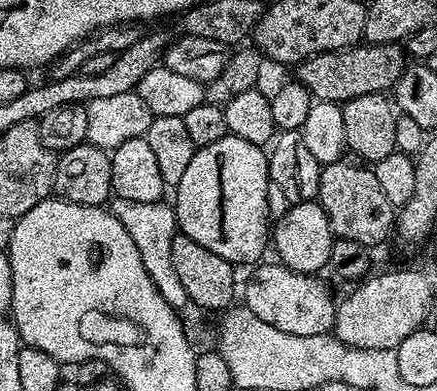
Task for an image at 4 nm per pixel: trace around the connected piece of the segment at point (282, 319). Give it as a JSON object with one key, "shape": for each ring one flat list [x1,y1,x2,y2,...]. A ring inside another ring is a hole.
{"shape":[[263,261,254,268,247,288,242,288,241,299,245,306,263,322,297,337,310,337,313,334,328,334,335,325,337,299,319,280,318,274,303,275,284,267,278,261]]}

